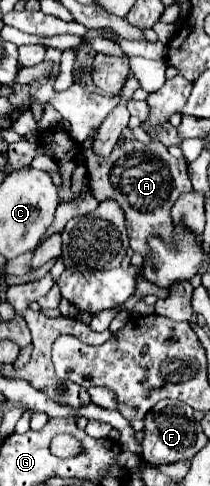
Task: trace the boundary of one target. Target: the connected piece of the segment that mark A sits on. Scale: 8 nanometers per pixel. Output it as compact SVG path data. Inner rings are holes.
M125 137L123 143L115 145L115 151L109 155L109 159L103 159L103 163L99 163L99 157L93 155L91 149L85 149L83 155L91 175L95 199L99 203L103 199L115 199L123 207L129 231L129 245L133 251L147 255L147 237L151 235L159 235L167 241L171 239L171 207L181 193L193 189L187 177L185 161L171 157L157 137L151 137L151 143L141 143L137 139Z

